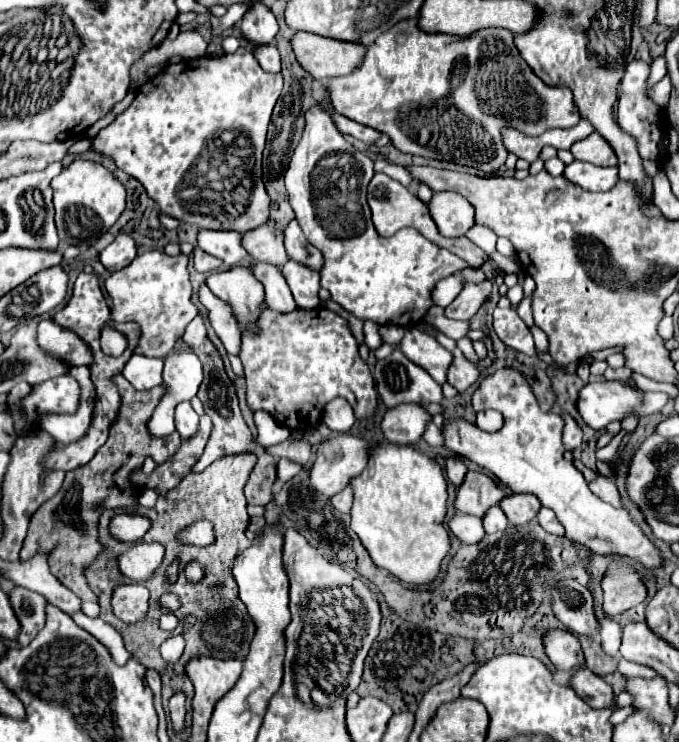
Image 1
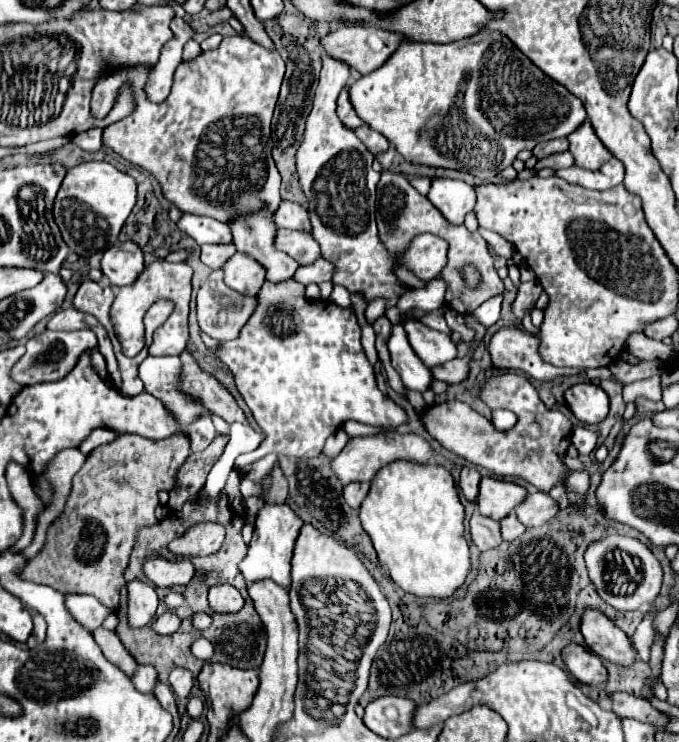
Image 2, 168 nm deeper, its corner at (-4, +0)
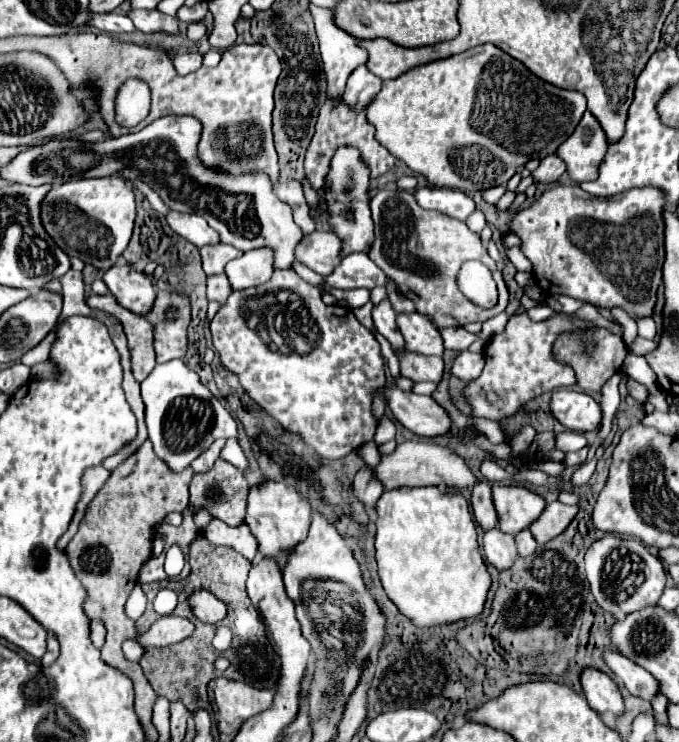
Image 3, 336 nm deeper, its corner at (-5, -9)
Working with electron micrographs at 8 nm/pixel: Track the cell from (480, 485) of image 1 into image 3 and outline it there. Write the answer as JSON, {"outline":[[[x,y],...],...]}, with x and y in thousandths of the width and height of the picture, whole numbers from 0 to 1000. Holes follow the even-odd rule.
{"outline":[[[726,652],[726,679],[732,687],[732,712],[747,720],[761,720],[770,712],[779,712],[788,704],[800,685],[803,674],[770,655],[738,655]]]}

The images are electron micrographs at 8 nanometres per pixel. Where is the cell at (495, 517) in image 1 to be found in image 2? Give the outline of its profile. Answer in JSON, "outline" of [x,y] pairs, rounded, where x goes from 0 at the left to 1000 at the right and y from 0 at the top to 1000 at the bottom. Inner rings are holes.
{"outline":[[[751,691],[745,699],[736,702],[736,713],[739,713],[739,724],[745,729],[757,729],[757,726],[763,726],[775,716],[775,710],[766,708],[766,702],[760,699],[757,691]]]}

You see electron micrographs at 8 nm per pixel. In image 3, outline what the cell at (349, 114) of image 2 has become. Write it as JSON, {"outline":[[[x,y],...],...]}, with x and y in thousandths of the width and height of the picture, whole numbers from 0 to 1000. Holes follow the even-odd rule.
{"outline":[[[529,89],[523,94],[523,100],[517,100],[517,105],[511,108],[511,121],[505,127],[505,137],[523,148],[532,151],[535,143],[541,143],[546,137],[546,132],[561,121],[561,108],[552,105],[541,89]]]}

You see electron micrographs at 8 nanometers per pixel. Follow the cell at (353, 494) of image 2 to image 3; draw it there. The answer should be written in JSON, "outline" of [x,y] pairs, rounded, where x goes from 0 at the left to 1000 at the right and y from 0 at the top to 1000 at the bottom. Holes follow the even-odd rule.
{"outline":[[[532,631],[526,636],[520,647],[520,666],[535,682],[552,682],[552,677],[564,666],[564,655],[549,644],[546,631]]]}

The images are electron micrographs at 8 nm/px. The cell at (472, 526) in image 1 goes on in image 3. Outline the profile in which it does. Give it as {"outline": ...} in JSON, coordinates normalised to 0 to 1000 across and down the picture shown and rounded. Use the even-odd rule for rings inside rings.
{"outline":[[[732,712],[711,717],[711,744],[720,760],[726,760],[732,768],[744,768],[756,760],[761,752],[758,728],[753,720],[741,720]]]}

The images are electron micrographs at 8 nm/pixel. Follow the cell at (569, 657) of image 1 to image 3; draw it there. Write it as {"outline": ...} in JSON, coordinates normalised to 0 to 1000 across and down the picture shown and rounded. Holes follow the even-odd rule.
{"outline":[[[859,900],[856,906],[856,925],[859,925],[859,935],[865,941],[865,949],[888,962],[888,960],[903,960],[903,962],[915,962],[918,960],[918,941],[915,933],[909,927],[909,922],[885,903],[879,900]]]}

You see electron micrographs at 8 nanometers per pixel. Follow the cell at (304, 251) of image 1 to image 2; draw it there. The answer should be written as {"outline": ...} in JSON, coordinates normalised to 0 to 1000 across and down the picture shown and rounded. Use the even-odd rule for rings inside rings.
{"outline":[[[415,268],[412,279],[406,282],[404,298],[406,298],[409,306],[427,306],[427,309],[442,309],[442,311],[459,309],[451,279],[430,274],[430,271],[421,271],[421,268]]]}

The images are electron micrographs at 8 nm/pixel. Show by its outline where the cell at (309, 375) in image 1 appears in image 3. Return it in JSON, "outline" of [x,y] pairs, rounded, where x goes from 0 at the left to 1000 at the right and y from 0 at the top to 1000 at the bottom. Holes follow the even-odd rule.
{"outline":[[[405,364],[402,375],[396,380],[390,380],[387,385],[378,385],[378,388],[370,388],[370,391],[352,391],[352,394],[343,394],[340,402],[334,404],[334,412],[328,412],[317,429],[311,431],[311,450],[314,450],[314,466],[317,466],[317,474],[323,477],[325,482],[325,491],[340,499],[352,518],[358,520],[358,526],[364,528],[364,534],[387,553],[393,555],[399,563],[405,563],[423,582],[429,585],[437,585],[443,588],[443,593],[449,598],[455,598],[464,612],[470,617],[505,617],[511,615],[514,609],[520,609],[529,598],[541,596],[541,593],[549,593],[552,588],[552,577],[555,577],[555,563],[549,558],[549,539],[546,539],[546,531],[549,526],[555,523],[564,523],[567,520],[567,485],[561,480],[561,472],[558,472],[558,461],[552,458],[552,453],[529,437],[529,431],[523,429],[523,423],[508,415],[508,412],[482,412],[476,410],[473,404],[473,394],[470,388],[452,383],[446,375],[440,375],[434,367],[426,367],[426,364]]]}

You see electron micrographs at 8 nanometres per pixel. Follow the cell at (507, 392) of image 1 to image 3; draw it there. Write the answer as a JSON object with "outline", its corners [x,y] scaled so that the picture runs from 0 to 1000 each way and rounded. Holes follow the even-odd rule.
{"outline":[[[585,520],[567,523],[570,544],[579,561],[614,588],[652,588],[664,580],[664,563],[635,534],[591,528]]]}

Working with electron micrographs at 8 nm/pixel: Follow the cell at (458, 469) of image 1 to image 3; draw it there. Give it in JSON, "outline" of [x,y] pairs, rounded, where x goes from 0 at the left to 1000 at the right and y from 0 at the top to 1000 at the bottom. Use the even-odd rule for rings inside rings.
{"outline":[[[708,647],[694,658],[694,685],[697,685],[703,706],[711,714],[729,712],[732,693],[729,693],[726,677],[723,677],[723,655],[717,647]]]}

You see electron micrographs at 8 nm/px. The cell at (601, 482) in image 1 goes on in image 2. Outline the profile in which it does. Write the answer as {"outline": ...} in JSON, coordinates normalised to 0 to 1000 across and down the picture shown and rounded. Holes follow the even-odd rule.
{"outline":[[[837,635],[837,637],[834,637],[831,656],[834,656],[837,662],[860,664],[860,662],[866,662],[866,654],[869,654],[869,643],[866,643],[863,635]]]}

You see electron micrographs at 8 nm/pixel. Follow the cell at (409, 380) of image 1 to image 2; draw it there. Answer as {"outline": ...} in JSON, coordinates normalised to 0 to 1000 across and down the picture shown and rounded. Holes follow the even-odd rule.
{"outline":[[[586,435],[577,438],[571,470],[574,470],[574,478],[577,478],[577,492],[589,503],[592,516],[604,524],[619,527],[619,530],[627,527],[633,513],[636,513],[633,497],[627,497],[627,492],[622,492],[622,487],[616,487],[616,481],[610,481],[610,473],[604,470],[598,446]]]}

